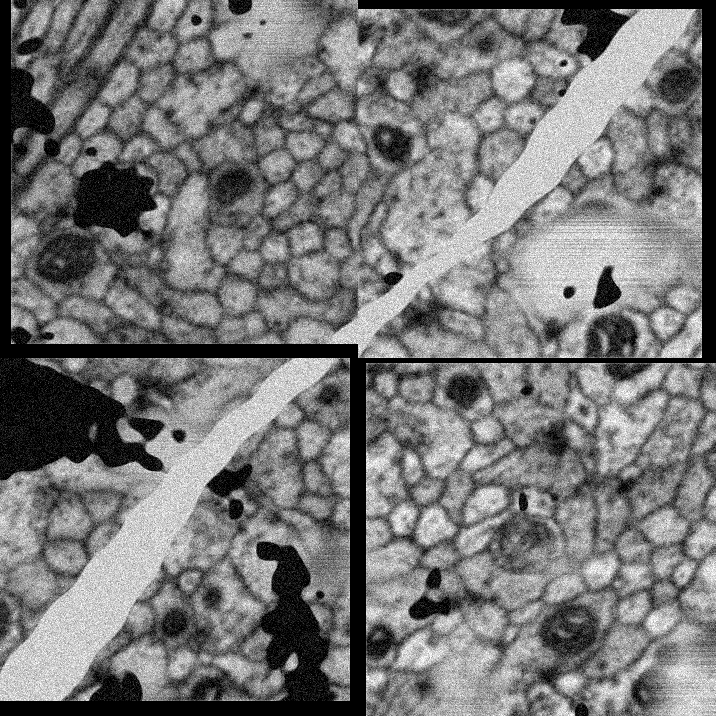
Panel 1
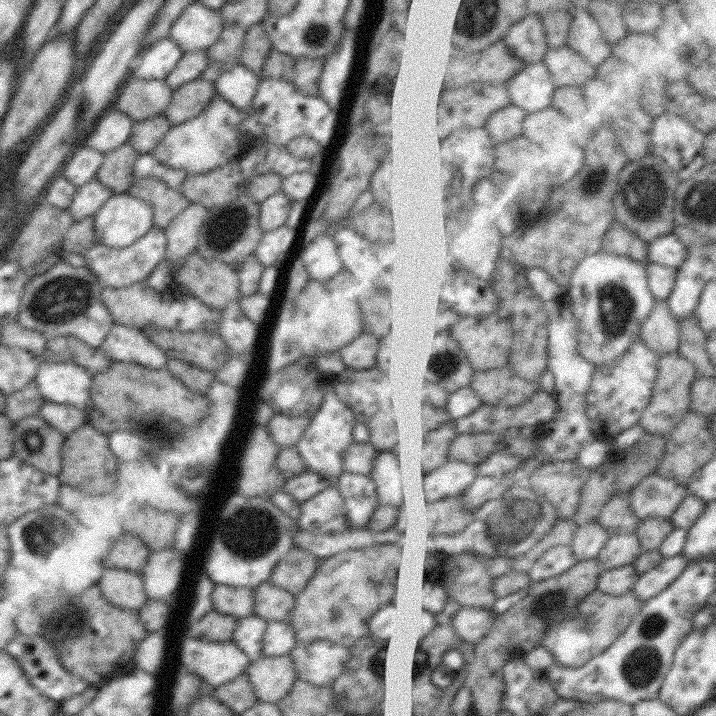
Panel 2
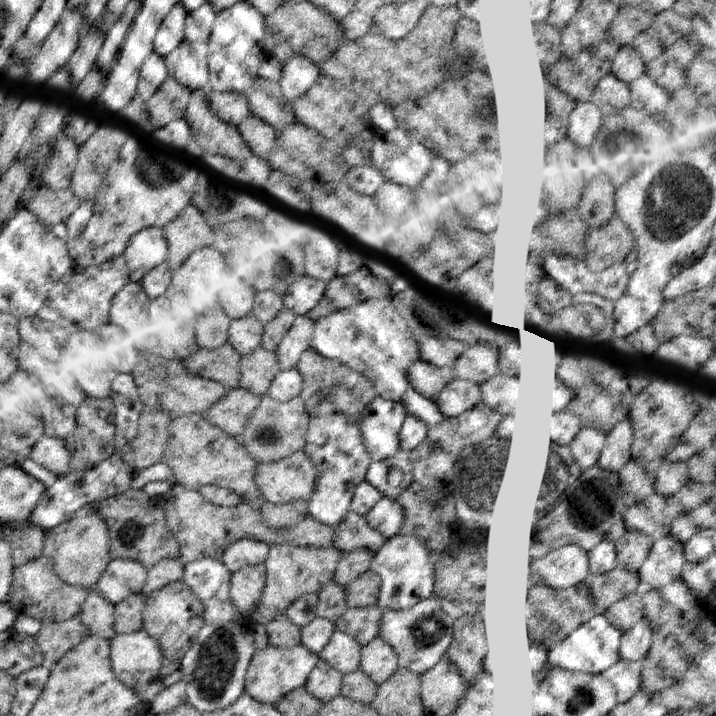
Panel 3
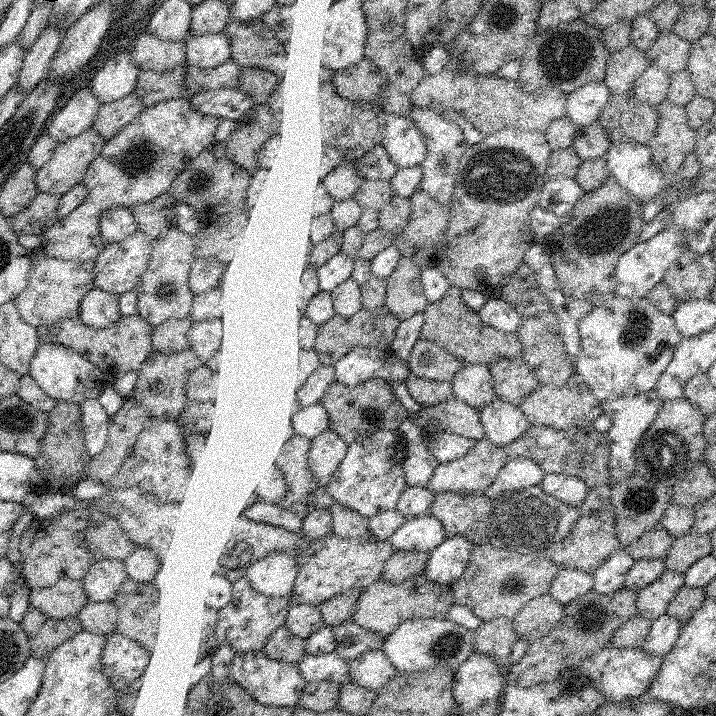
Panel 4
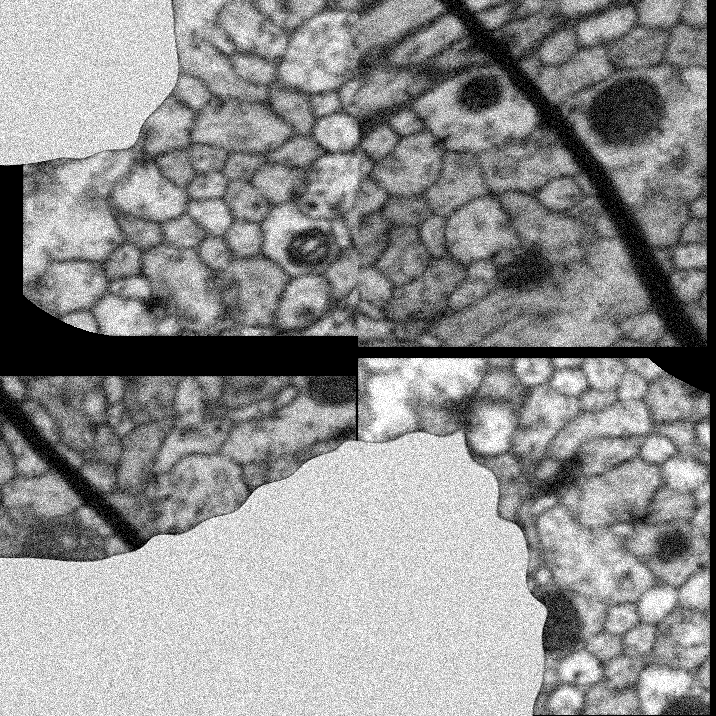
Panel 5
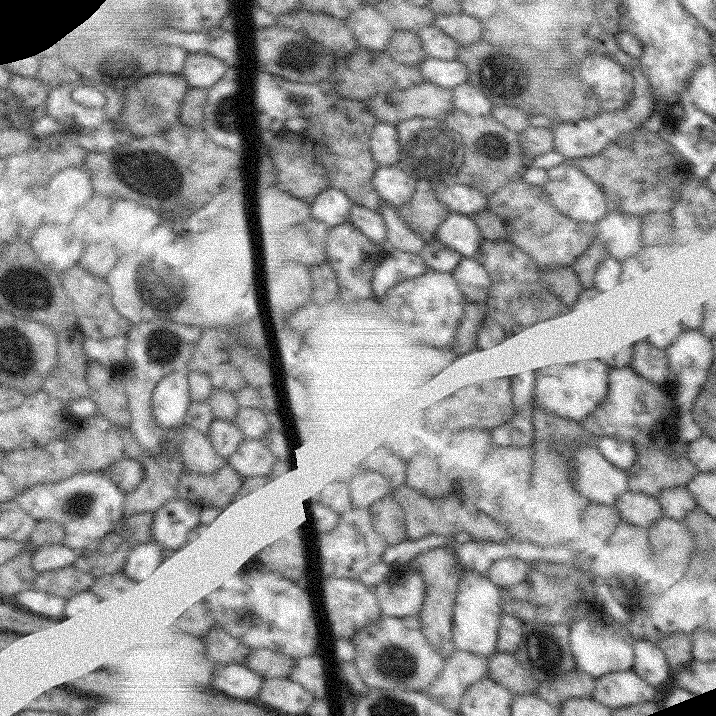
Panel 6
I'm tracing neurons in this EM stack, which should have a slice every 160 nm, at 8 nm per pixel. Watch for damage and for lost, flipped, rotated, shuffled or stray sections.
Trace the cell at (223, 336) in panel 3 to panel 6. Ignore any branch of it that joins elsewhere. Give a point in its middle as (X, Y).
(388, 519)

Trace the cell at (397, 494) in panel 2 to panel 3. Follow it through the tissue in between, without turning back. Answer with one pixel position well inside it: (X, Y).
(387, 518)

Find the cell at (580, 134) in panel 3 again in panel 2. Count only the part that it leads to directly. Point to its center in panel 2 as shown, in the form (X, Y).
(531, 91)

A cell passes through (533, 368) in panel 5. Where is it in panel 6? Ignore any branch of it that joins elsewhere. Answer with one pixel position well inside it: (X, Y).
(8, 521)

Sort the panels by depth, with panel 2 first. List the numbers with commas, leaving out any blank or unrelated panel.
2, 1, 6, 4, 5, 3

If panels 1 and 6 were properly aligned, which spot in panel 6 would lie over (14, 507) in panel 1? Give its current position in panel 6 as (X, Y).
(656, 614)

